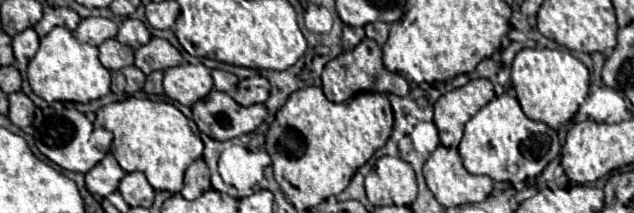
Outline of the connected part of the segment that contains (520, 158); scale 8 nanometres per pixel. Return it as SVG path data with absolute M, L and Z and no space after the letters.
M502 93L484 105L464 129L460 141L460 155L464 167L472 175L488 175L494 181L508 181L512 185L534 183L536 175L560 153L558 135L552 127L540 121L532 121L524 115L518 99L510 93Z

